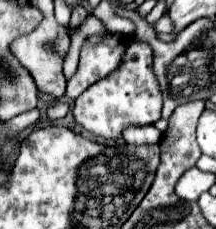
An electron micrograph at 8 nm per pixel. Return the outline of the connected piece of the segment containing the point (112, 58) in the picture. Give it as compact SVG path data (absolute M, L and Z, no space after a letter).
M105 33L97 45L93 45L89 37L85 37L79 67L75 75L71 75L71 81L67 81L67 95L71 99L77 99L91 83L113 73L119 67L121 57L125 55L127 41L129 39L121 33Z

